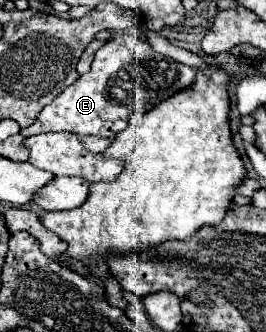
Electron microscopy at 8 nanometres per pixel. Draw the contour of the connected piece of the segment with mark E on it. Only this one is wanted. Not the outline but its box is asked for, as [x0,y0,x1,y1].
[22,34,194,138]

